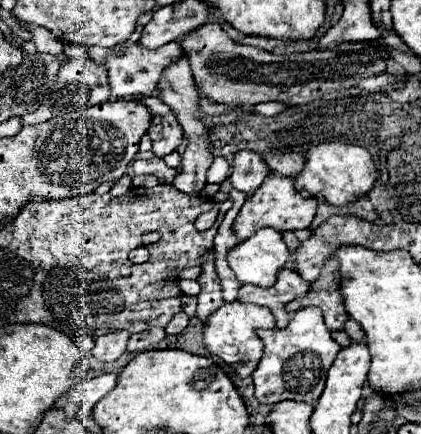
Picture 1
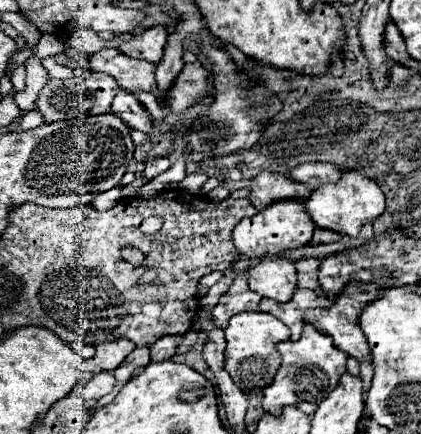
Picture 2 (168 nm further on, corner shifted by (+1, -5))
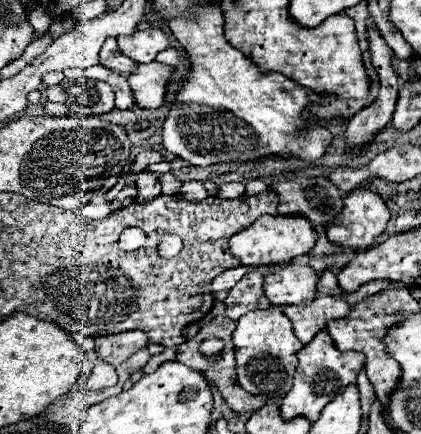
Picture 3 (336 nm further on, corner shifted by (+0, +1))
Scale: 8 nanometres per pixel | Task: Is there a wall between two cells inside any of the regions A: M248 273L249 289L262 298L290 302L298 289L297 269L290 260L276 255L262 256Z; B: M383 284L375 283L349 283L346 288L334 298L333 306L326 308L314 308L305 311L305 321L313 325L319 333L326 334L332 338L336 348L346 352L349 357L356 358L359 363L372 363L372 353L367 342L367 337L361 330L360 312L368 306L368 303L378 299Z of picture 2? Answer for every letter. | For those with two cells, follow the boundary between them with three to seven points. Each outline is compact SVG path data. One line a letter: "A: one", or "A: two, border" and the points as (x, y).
A: one
B: one

